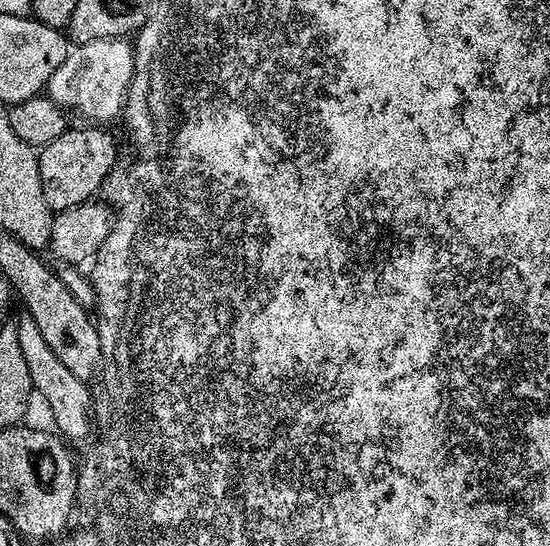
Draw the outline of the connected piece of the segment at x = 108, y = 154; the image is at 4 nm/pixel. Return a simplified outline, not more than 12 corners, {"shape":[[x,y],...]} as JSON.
{"shape":[[102,126],[69,128],[39,151],[54,213],[93,199],[117,165]]}

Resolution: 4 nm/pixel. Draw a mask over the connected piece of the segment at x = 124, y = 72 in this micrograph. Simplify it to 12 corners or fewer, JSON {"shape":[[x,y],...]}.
{"shape":[[133,45],[69,47],[46,95],[88,122],[119,117]]}

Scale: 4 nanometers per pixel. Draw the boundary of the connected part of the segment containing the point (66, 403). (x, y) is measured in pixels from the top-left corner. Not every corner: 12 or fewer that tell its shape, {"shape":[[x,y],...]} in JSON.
{"shape":[[28,313],[15,323],[35,393],[69,441],[90,432],[89,385]]}

